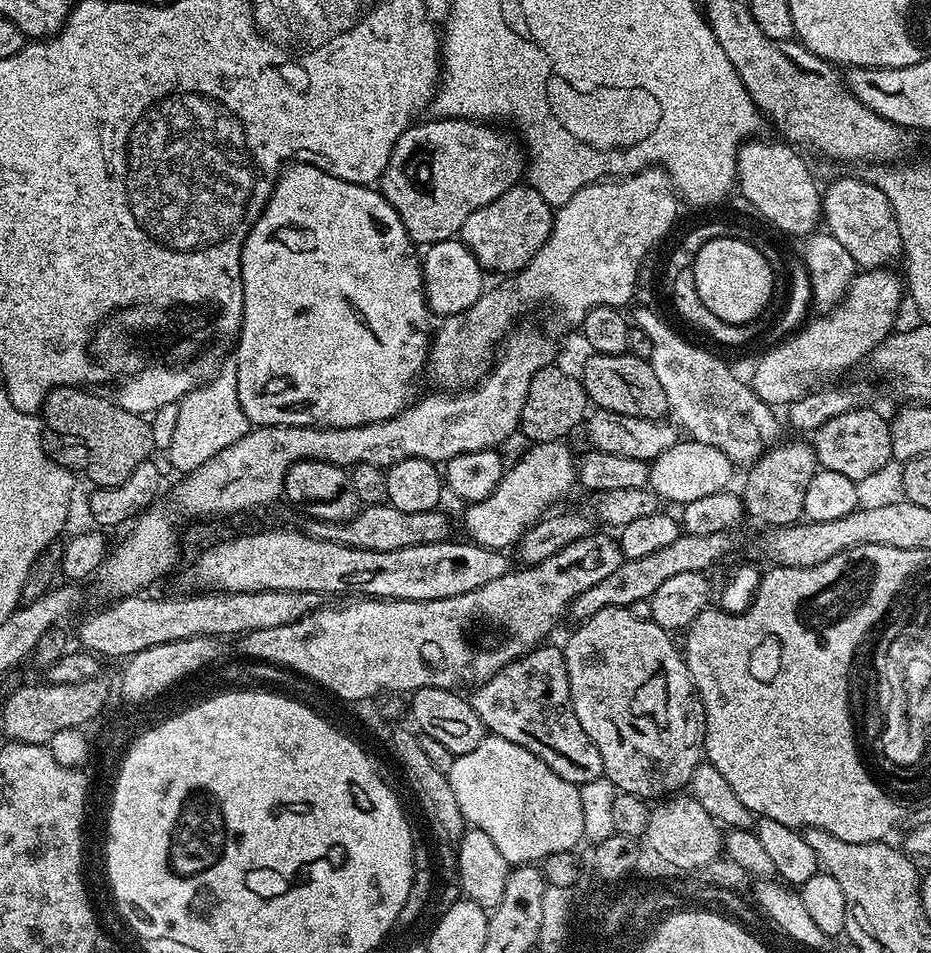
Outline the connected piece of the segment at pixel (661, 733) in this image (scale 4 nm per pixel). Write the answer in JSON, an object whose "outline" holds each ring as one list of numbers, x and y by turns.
{"outline":[[607,608,598,610,590,618,579,621,575,625,572,637,562,644,564,661,566,662,566,674,570,678,570,698,574,706,574,714,578,714,578,722,582,722,582,730,598,746,598,754,602,754,602,766,604,776,610,783,622,792,629,792,635,796,643,796,645,800,652,802,657,798,668,798,681,790,687,789,691,782,694,770,702,761,702,749,704,747,704,730,702,716,698,711,697,701,694,699,692,679,688,673,688,663,684,661,681,649,673,637,662,626,658,626,651,618,643,615,635,616,632,608]]}

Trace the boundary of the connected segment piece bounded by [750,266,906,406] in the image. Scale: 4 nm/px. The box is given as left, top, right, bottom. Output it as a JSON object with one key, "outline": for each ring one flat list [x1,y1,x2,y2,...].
{"outline":[[891,267,870,268,857,271,856,277,848,287,848,292,841,298,840,303,830,311,809,319,799,330,791,333,787,338,779,341,777,348,772,348,756,364,752,372,750,383,753,391,762,398,762,402,773,406,787,406,811,392,827,376,836,376,847,368,852,368,860,359,871,357,872,351,883,342,887,336,892,335,897,327,896,315,900,312,900,303,906,300,906,284,892,273]]}

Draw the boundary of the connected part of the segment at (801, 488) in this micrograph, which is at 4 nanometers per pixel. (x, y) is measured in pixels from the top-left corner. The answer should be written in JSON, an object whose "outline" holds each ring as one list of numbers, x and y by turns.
{"outline":[[804,438,781,439,772,445,764,455,759,456,747,469,742,499,749,517,761,520,764,526,782,528,785,524,795,524,803,517,806,506,806,489,810,478,818,471,816,450]]}

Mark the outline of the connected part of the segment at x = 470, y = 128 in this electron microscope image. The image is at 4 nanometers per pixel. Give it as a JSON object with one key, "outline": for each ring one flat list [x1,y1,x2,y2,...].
{"outline":[[431,119,425,124,413,123,403,132,378,181,379,192,390,206,394,206,394,210,398,210,398,218,402,218,406,234,417,246,453,239,459,233,462,222,466,222,474,210,494,202,506,194,506,190,517,187,526,172,526,152,515,135,512,137,508,132,499,132,496,129,499,127,479,120]]}

